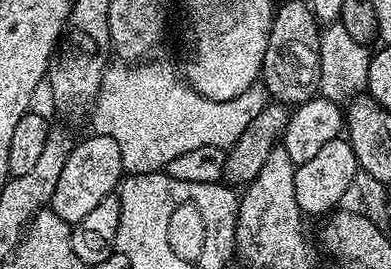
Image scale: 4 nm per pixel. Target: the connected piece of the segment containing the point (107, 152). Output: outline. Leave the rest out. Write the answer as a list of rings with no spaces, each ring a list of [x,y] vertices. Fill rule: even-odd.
[[[91,134],[88,140],[80,139],[65,162],[65,170],[61,170],[61,178],[57,178],[57,190],[53,190],[50,202],[51,211],[65,223],[72,226],[79,224],[85,214],[97,207],[101,198],[112,195],[119,187],[119,181],[125,173],[121,162],[121,150],[113,138]]]

